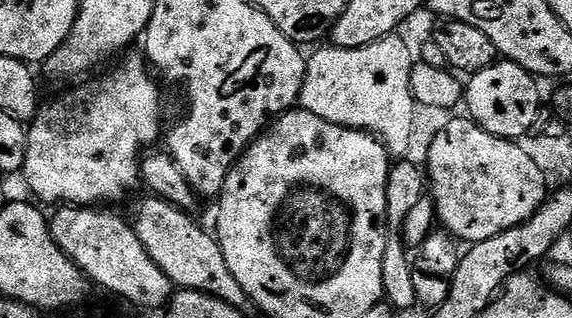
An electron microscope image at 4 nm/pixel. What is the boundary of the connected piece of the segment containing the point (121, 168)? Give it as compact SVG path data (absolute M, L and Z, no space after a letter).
M143 55L127 56L119 61L112 76L54 97L31 121L22 176L28 179L28 188L37 201L45 200L55 206L108 206L111 200L122 199L135 184L141 183L142 153L151 149L160 136L160 88L148 77L150 68Z

